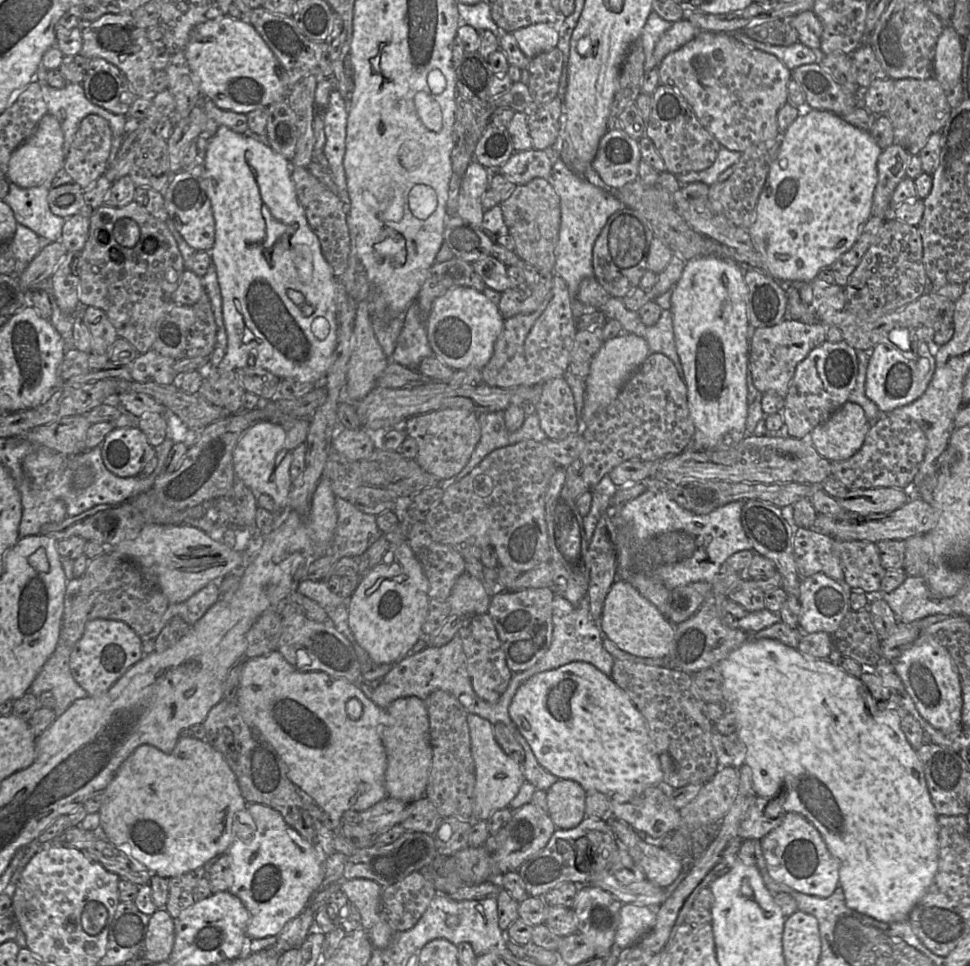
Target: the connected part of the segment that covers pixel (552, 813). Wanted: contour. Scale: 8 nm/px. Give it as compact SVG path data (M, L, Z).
M558 780L547 790L548 814L557 829L572 829L583 821L586 794L573 780Z

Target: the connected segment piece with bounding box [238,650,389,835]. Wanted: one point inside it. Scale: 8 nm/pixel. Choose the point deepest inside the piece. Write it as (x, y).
(327, 732)

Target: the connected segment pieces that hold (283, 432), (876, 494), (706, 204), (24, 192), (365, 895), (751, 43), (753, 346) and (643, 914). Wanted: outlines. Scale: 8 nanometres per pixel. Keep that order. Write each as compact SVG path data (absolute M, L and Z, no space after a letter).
M260 421L244 431L233 450L236 477L251 490L270 495L278 510L287 510L292 489L290 466L293 451L286 448L287 435L287 430L282 425Z
M886 487L849 490L843 497L835 499L844 511L868 515L895 511L909 501L909 495L901 488Z
M703 182L682 185L674 195L679 214L696 231L739 253L756 252L749 230L736 226L724 214L712 209L709 189Z
M9 182L3 201L12 209L17 223L26 226L44 239L44 245L61 240L64 218L54 215L48 204L52 182L32 188L21 188Z
M344 879L340 882L340 891L360 912L362 926L368 931L380 918L381 894L383 887L377 882L365 879Z
M742 30L730 34L749 47L776 56L791 71L804 64L820 63L821 50L812 50L799 41L790 46L777 46L756 41L744 34Z
M786 319L769 327L758 327L750 340L749 360L752 380L762 393L774 392L785 399L797 365L826 339L827 326Z
M622 904L614 944L621 949L636 944L654 926L656 913L644 905Z

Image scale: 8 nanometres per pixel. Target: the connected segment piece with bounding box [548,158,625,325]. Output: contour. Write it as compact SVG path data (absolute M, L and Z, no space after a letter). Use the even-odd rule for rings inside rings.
M560 158L554 159L552 173L548 178L548 181L552 185L560 199L560 228L558 242L555 248L554 273L555 275L560 276L567 284L576 325L576 320L582 314L593 313L599 310L598 308L582 304L577 299L577 292L579 285L584 278L594 276L593 247L602 228L612 214L616 213L625 206L615 197L615 195L609 188L599 188L591 184L588 180L584 178L584 176L576 175L564 164L564 162Z

